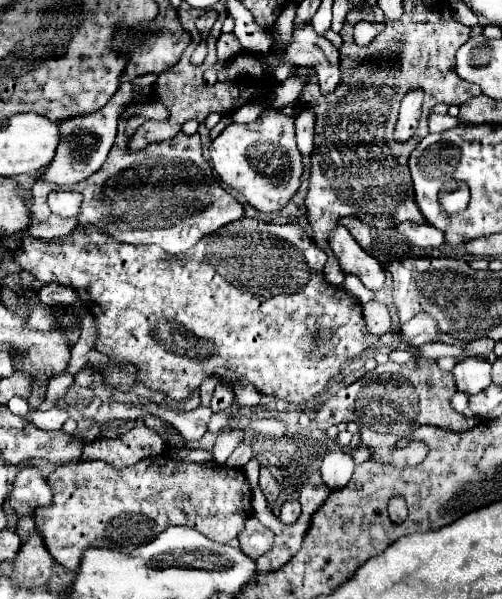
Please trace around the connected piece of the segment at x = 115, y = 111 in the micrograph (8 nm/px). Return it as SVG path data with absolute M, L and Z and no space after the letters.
M123 82L121 88L115 92L113 100L109 100L109 104L105 104L105 108L101 108L99 112L91 112L85 116L77 116L71 118L63 124L59 124L61 128L61 148L57 148L57 156L53 158L53 164L49 164L49 168L45 170L43 178L49 182L55 182L59 186L63 184L75 184L79 180L85 180L87 176L91 176L93 172L97 172L101 168L101 164L105 162L113 142L115 142L115 134L117 134L117 118L123 110L123 106L133 102L133 82Z

